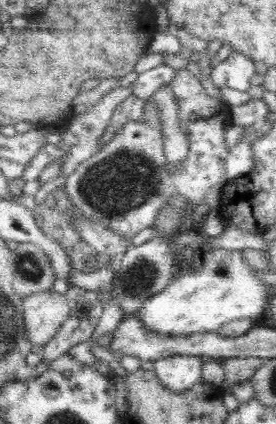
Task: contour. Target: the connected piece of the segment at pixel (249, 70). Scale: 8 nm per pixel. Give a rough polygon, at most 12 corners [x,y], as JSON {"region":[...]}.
{"region":[[232,52],[211,71],[219,89],[245,91],[252,86],[254,61]]}

